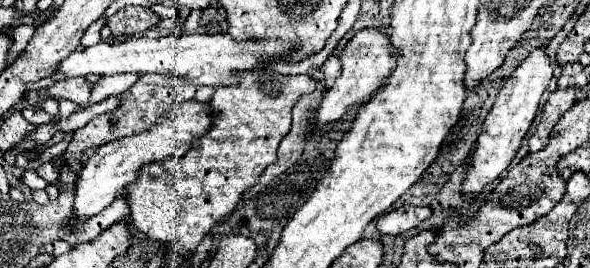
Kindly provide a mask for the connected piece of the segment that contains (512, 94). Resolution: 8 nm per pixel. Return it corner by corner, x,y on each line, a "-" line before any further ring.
536,47
532,53
514,69
514,73
506,79
500,95
496,97
496,103
488,117
484,119
484,129
478,137
478,145
470,163
470,169
462,181
464,199
474,199
490,181
500,177
500,173
510,165
514,159
524,135
530,129
530,123
538,111
538,103
542,93
546,91
550,79
552,79
552,61
546,53
546,47

